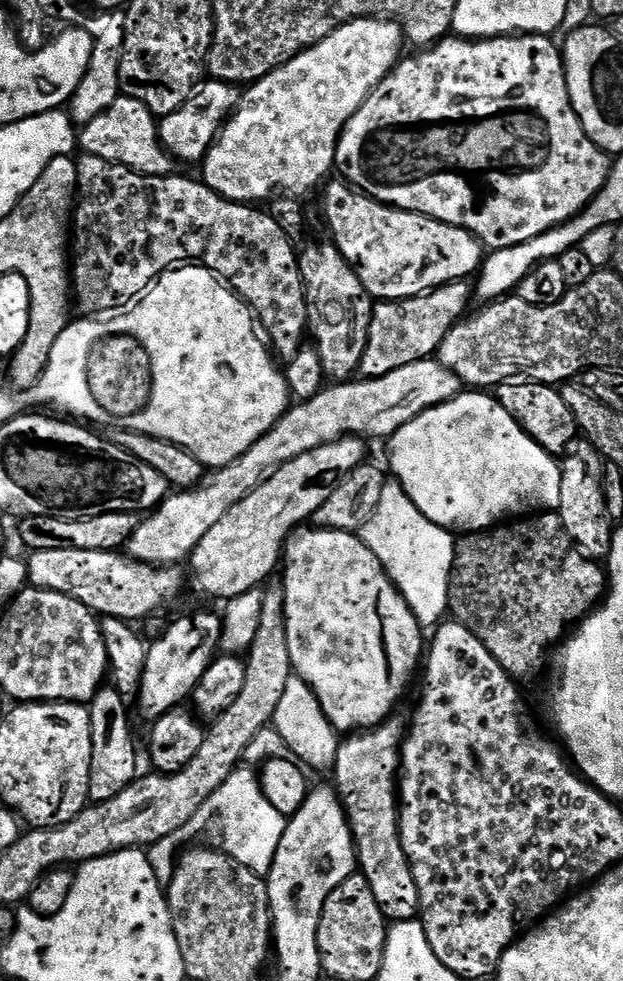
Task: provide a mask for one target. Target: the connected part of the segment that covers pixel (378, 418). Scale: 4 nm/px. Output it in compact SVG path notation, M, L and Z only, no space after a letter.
M436 358L410 362L410 366L390 370L390 374L382 374L382 378L353 378L347 382L329 383L309 400L293 403L275 426L242 454L242 458L224 468L209 471L194 488L176 490L165 496L156 509L137 523L126 545L127 555L141 564L179 565L179 560L187 561L198 542L222 522L230 506L242 502L246 494L266 483L286 462L344 436L391 438L403 424L418 418L418 414L453 400L461 392L460 379Z

